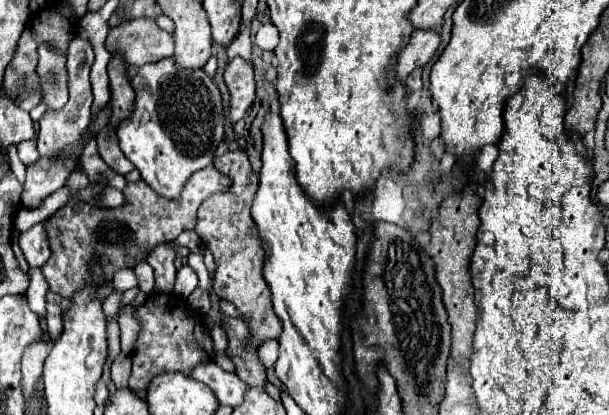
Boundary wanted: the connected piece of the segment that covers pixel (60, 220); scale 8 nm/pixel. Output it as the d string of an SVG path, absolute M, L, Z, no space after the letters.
M214 165L204 167L190 175L186 187L182 189L178 199L160 197L152 191L142 179L136 183L126 183L124 187L124 205L114 209L94 209L88 203L70 203L58 209L52 217L44 221L46 235L50 241L50 259L42 267L46 275L46 283L50 291L70 299L82 283L90 283L90 263L98 261L106 281L112 281L112 275L118 269L130 267L134 269L136 263L146 261L150 251L160 245L176 239L182 231L194 229L196 225L196 211L200 203L214 195L224 193L230 189L230 179L222 175Z

